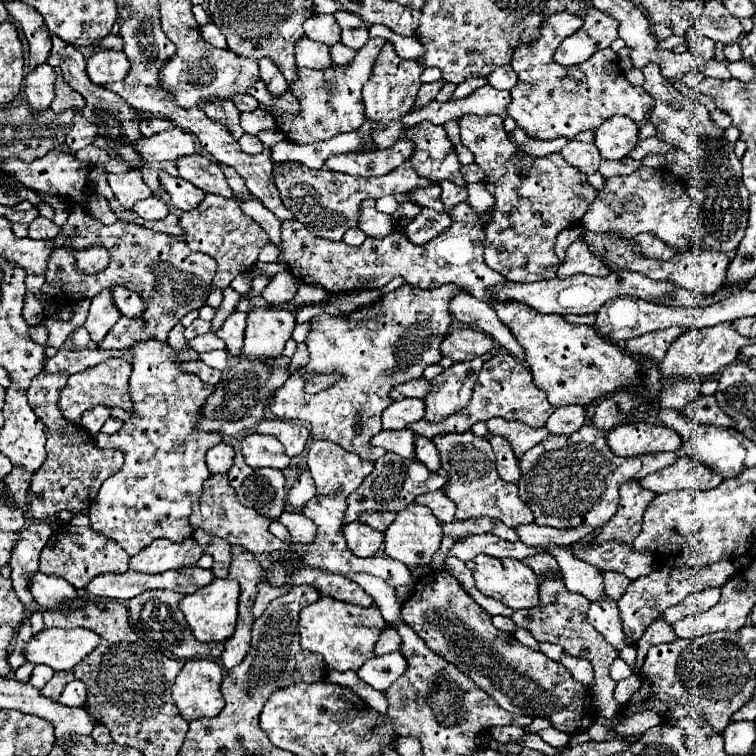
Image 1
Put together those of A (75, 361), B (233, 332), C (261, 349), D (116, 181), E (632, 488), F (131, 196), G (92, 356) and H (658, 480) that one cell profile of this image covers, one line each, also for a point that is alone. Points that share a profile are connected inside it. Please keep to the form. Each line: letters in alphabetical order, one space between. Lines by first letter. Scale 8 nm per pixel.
A G
B
C
D F
E
H

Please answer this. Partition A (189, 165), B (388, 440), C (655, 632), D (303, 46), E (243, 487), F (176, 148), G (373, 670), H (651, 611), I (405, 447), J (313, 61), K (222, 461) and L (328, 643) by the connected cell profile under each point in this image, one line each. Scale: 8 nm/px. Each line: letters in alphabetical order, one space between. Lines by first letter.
A
B I
C
D J
E
F
G
H
K
L

